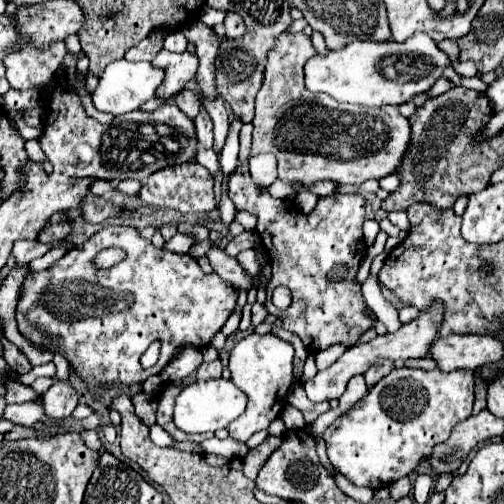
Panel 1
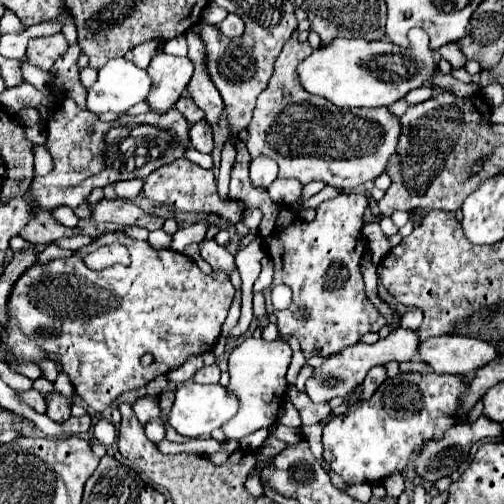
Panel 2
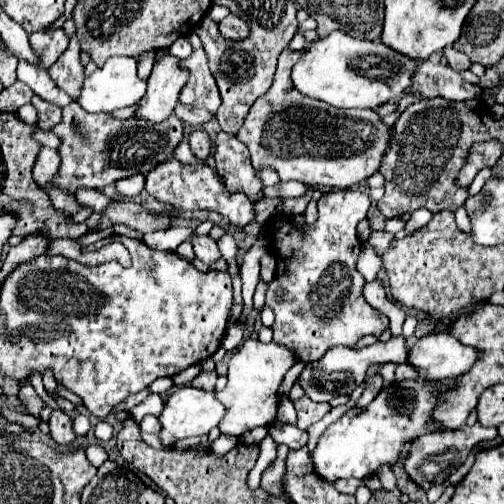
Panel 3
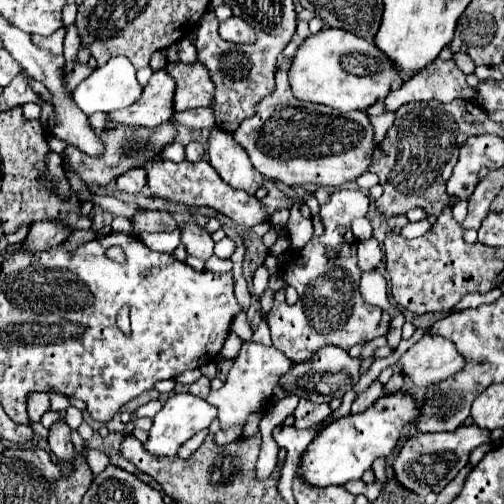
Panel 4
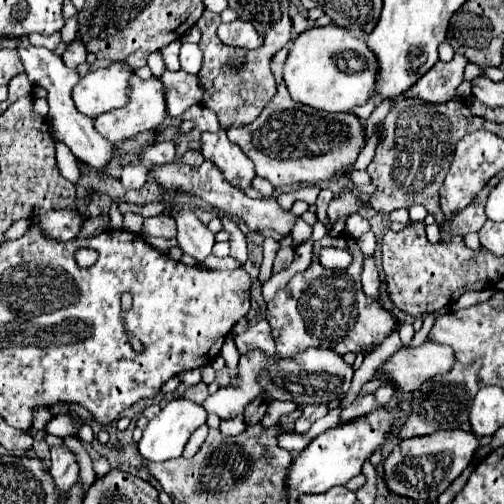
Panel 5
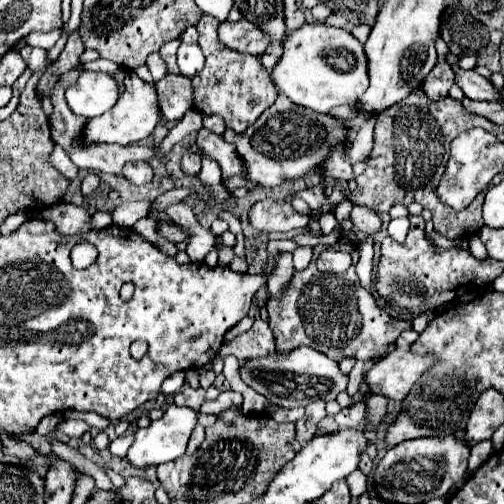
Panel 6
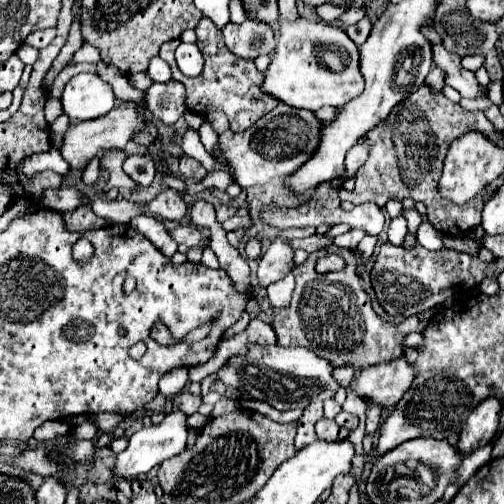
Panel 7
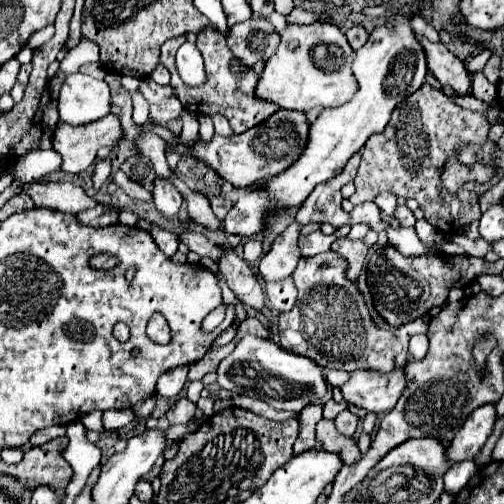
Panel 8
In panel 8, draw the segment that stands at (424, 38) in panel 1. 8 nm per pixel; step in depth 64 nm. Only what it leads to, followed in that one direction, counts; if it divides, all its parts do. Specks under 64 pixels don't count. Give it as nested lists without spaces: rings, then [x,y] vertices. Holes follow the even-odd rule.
[[[274,11],[267,19],[282,36],[276,54],[264,70],[254,88],[254,96],[278,104],[284,110],[306,112],[310,108],[322,106],[342,106],[356,92],[356,78],[352,76],[354,52],[346,36],[330,22],[316,22],[308,26],[288,24],[286,17]]]

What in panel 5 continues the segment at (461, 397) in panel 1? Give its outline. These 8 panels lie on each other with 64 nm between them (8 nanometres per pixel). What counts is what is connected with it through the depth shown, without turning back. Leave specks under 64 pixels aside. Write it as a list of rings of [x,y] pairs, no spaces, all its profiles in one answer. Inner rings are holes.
[[[376,408],[370,416],[358,418],[348,424],[340,424],[336,428],[330,428],[322,434],[318,434],[288,468],[286,480],[284,480],[284,496],[286,500],[298,500],[304,494],[322,494],[330,490],[336,484],[346,484],[350,478],[358,476],[362,472],[362,464],[370,458],[374,450],[378,450],[388,440],[388,430],[394,418],[398,418],[400,412],[396,408]]]

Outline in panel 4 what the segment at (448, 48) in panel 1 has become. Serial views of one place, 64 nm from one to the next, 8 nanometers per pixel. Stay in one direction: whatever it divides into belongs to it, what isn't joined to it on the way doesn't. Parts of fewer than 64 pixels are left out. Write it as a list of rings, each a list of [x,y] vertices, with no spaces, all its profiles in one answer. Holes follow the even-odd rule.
[[[454,54],[454,62],[458,64],[458,68],[466,74],[466,76],[470,76],[470,74],[474,74],[474,62],[468,58],[468,56],[464,56],[464,54]]]

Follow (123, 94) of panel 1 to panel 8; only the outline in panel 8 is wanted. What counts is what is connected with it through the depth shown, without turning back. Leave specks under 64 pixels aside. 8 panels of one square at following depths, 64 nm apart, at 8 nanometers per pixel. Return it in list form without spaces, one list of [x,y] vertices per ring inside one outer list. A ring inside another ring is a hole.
[[[80,72],[66,76],[58,96],[58,114],[62,122],[82,126],[104,118],[108,112],[110,90],[104,80]]]

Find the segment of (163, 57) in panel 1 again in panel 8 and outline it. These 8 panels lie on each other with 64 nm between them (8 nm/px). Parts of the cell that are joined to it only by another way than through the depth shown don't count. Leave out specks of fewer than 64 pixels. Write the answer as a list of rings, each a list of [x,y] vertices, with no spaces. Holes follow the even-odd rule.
[[[108,114],[102,120],[86,126],[68,126],[64,122],[58,122],[52,136],[52,150],[62,156],[62,172],[80,174],[94,164],[98,148],[118,146],[120,136],[120,120],[114,114]]]

